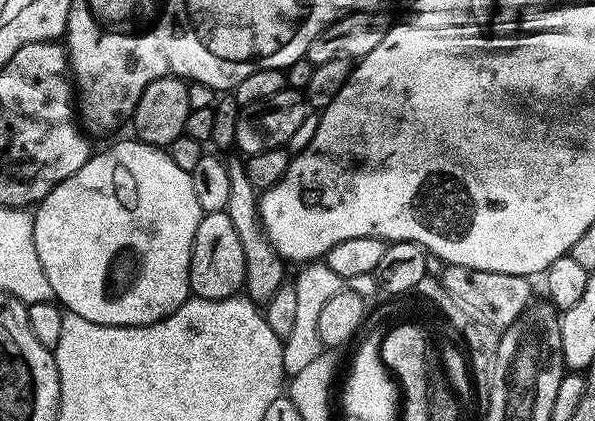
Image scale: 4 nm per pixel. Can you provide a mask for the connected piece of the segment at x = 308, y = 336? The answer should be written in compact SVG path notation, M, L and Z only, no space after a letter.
M311 262L304 265L298 272L300 273L296 280L293 280L296 297L295 323L291 331L291 336L283 340L284 370L286 375L290 377L302 372L310 362L313 362L315 358L322 355L323 345L321 342L320 324L323 308L327 306L328 299L344 291L345 284L350 291L359 293L366 300L371 300L379 292L375 274L359 275L345 282L339 274L335 274L324 262Z

